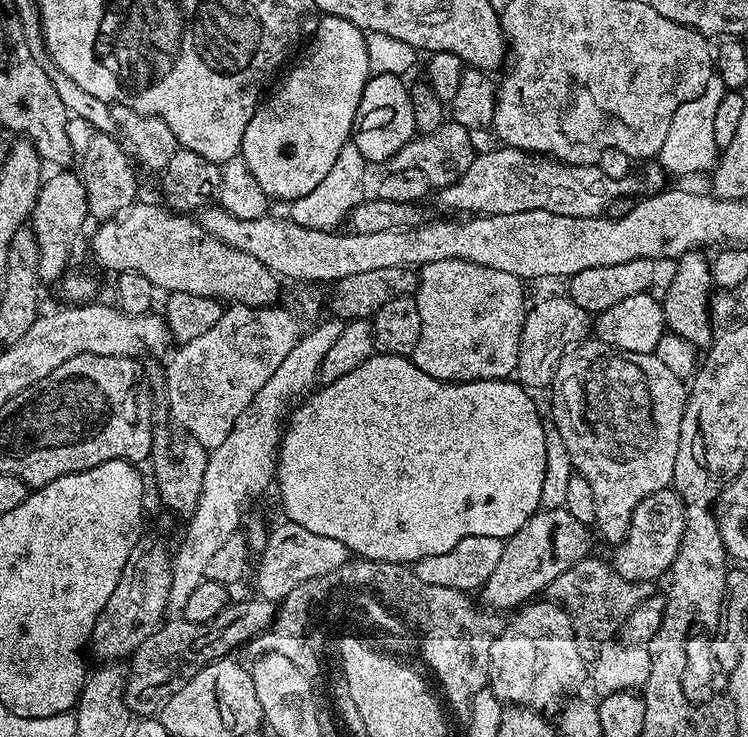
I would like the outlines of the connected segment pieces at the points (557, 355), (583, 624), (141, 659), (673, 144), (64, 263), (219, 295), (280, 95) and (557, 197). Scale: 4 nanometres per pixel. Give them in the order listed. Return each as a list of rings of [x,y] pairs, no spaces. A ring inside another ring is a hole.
[[[567,295],[548,296],[524,313],[524,325],[520,335],[518,366],[514,376],[529,390],[547,389],[556,376],[556,368],[569,348],[584,343],[590,336],[590,314],[569,300]]]
[[[589,558],[578,561],[561,574],[550,585],[550,596],[571,618],[580,656],[588,662],[593,659],[599,645],[611,641],[619,633],[630,610],[634,610],[634,606],[642,603],[647,596],[653,595],[652,587],[648,582],[630,580],[621,573],[619,576],[604,560]]]
[[[253,596],[250,600],[242,600],[240,602],[230,602],[227,607],[219,612],[215,622],[210,624],[194,623],[183,618],[167,619],[154,634],[146,638],[142,645],[138,646],[129,657],[127,671],[127,684],[124,687],[124,697],[126,698],[127,708],[132,711],[133,715],[140,718],[146,718],[155,715],[161,705],[173,696],[178,690],[190,682],[199,670],[204,669],[207,665],[212,664],[216,660],[225,659],[231,655],[232,650],[253,640],[267,632],[273,622],[276,620],[277,603],[272,600],[262,599],[259,596]]]
[[[713,74],[706,82],[706,90],[698,94],[690,102],[682,102],[678,110],[674,110],[674,118],[670,118],[670,131],[666,134],[666,142],[662,142],[662,150],[658,164],[665,173],[673,172],[676,176],[688,176],[691,172],[704,172],[715,168],[718,159],[718,146],[714,142],[714,113],[718,111],[718,102],[722,102],[726,89],[722,78]]]
[[[56,170],[53,173],[49,180],[47,177],[41,183],[40,193],[30,217],[30,226],[34,230],[34,238],[38,238],[38,270],[40,271],[40,279],[45,285],[55,285],[60,277],[69,271],[68,259],[72,256],[72,247],[76,244],[76,235],[83,230],[84,223],[89,223],[90,220],[83,179],[77,173],[75,176],[72,170]]]
[[[137,202],[128,209],[122,216],[116,217],[114,220],[103,221],[99,225],[100,228],[92,236],[92,252],[96,255],[96,260],[104,268],[109,268],[112,274],[119,274],[122,272],[137,272],[142,274],[146,278],[150,278],[150,282],[154,282],[154,286],[164,289],[165,293],[171,294],[173,292],[185,292],[186,294],[198,294],[202,298],[214,298],[221,302],[227,302],[229,305],[233,304],[245,304],[251,308],[263,308],[265,306],[272,306],[277,303],[276,295],[280,292],[281,281],[277,279],[269,268],[260,262],[258,258],[252,258],[250,254],[246,254],[242,250],[234,250],[230,246],[226,246],[218,238],[214,238],[210,234],[206,234],[201,223],[191,224],[191,219],[185,218],[180,214],[173,214],[167,207],[161,206],[159,208],[156,204],[143,204],[143,202]]]
[[[321,15],[310,40],[312,49],[289,70],[280,89],[257,107],[242,138],[240,155],[273,201],[302,198],[330,174],[334,158],[349,143],[362,90],[373,71],[366,58],[366,33],[346,18]]]
[[[496,146],[493,152],[473,155],[470,170],[458,178],[450,186],[439,189],[440,204],[448,214],[479,214],[497,216],[498,214],[514,214],[526,210],[550,210],[550,214],[563,216],[598,216],[607,209],[612,200],[627,196],[633,190],[631,179],[615,180],[606,178],[598,166],[590,164],[561,164],[560,161],[547,156],[524,152],[520,148]]]

